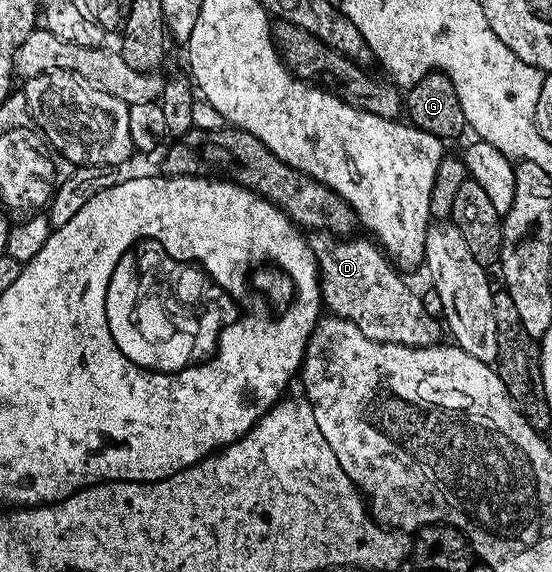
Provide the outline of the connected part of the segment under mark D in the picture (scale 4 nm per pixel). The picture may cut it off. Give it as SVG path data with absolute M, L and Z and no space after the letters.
M315 232L308 237L309 248L317 259L317 270L321 281L321 298L324 307L336 316L349 320L367 338L375 342L391 342L412 348L426 348L438 343L443 336L443 324L436 315L432 316L421 305L421 300L405 285L400 271L391 263L388 256L372 239L353 240L354 238L338 238L331 232Z

